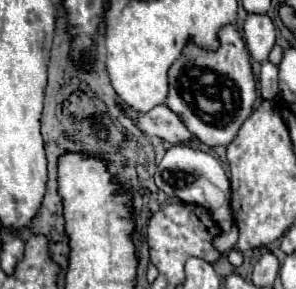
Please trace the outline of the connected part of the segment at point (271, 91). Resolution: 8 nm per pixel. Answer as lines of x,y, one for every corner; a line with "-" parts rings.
271,61
261,63
261,75
259,75
259,89
263,99
273,99
279,93
279,79
277,79
277,67

